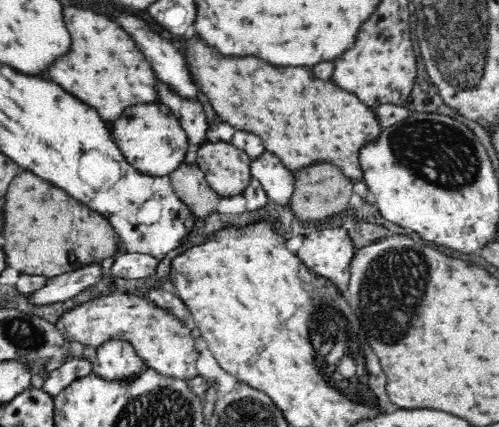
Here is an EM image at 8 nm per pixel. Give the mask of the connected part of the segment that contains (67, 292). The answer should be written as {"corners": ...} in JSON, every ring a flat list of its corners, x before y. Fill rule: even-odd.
{"corners":[[88,266,80,270,49,278,40,286,26,294,26,302,32,306,46,306,78,296,86,288,101,280,101,266]]}

